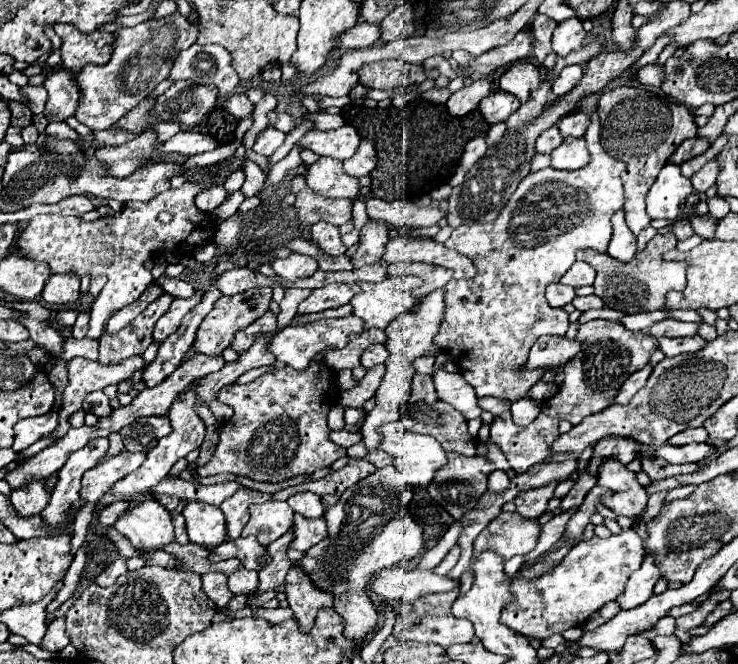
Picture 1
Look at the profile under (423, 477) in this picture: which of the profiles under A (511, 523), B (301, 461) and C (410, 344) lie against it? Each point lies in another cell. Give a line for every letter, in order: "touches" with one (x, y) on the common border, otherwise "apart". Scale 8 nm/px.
A: apart
B: apart
C: touches (381, 432)

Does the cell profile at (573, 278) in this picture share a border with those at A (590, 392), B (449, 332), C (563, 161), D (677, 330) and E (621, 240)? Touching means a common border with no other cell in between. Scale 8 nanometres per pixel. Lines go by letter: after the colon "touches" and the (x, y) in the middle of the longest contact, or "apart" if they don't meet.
A: apart
B: touches (567, 270)
C: apart
D: apart
E: apart

